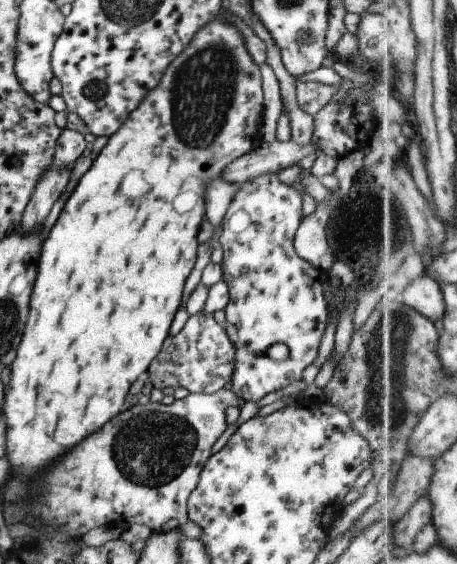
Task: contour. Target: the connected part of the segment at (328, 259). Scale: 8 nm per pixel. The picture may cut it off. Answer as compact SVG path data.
M327 202L317 204L313 213L302 218L293 240L297 256L324 272L332 267L336 259L329 250L325 237L325 226L331 212Z

